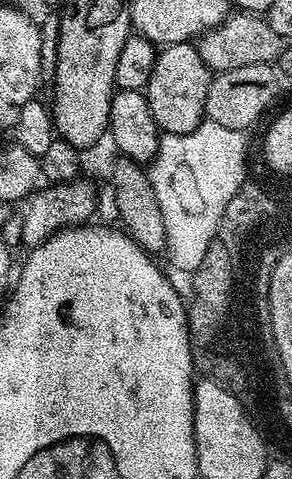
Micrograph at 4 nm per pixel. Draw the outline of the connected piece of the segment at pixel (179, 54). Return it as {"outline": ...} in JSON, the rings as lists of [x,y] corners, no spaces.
{"outline":[[[184,41],[164,46],[158,52],[149,76],[147,96],[151,115],[158,130],[167,133],[190,133],[201,124],[205,114],[205,100],[211,80],[211,70],[200,57],[196,44]]]}

